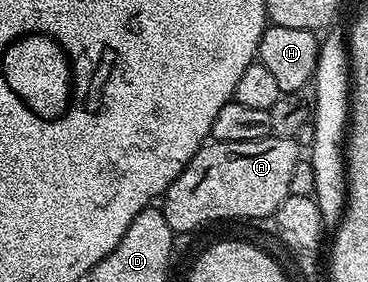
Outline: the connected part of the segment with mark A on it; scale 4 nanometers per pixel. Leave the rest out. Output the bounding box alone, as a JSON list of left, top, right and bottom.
[163,135,299,234]

